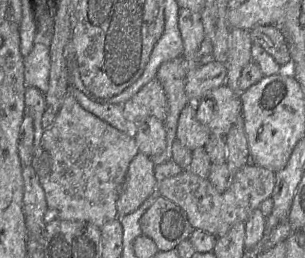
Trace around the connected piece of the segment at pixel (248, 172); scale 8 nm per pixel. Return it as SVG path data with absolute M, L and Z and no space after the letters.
M249 163L233 176L230 187L218 192L207 178L201 178L187 170L157 183L159 194L179 206L187 215L191 226L215 237L226 234L235 224L249 219L261 203L272 196L275 186L275 172Z

